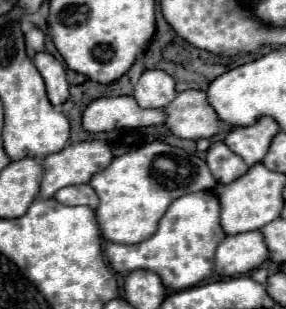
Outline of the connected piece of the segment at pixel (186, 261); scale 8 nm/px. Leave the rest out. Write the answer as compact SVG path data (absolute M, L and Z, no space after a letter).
M193 192L177 198L159 222L157 232L139 244L115 244L105 242L105 256L111 268L127 276L129 272L143 268L155 272L169 292L191 288L213 274L213 254L219 242L225 238L221 226L217 226L217 196L213 192Z

